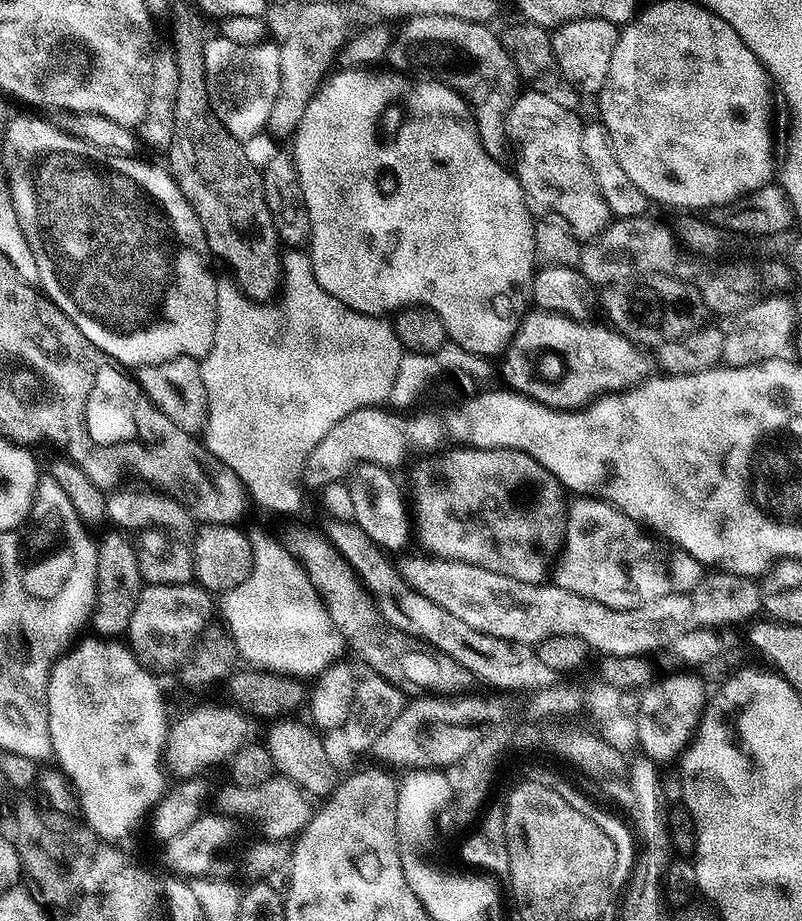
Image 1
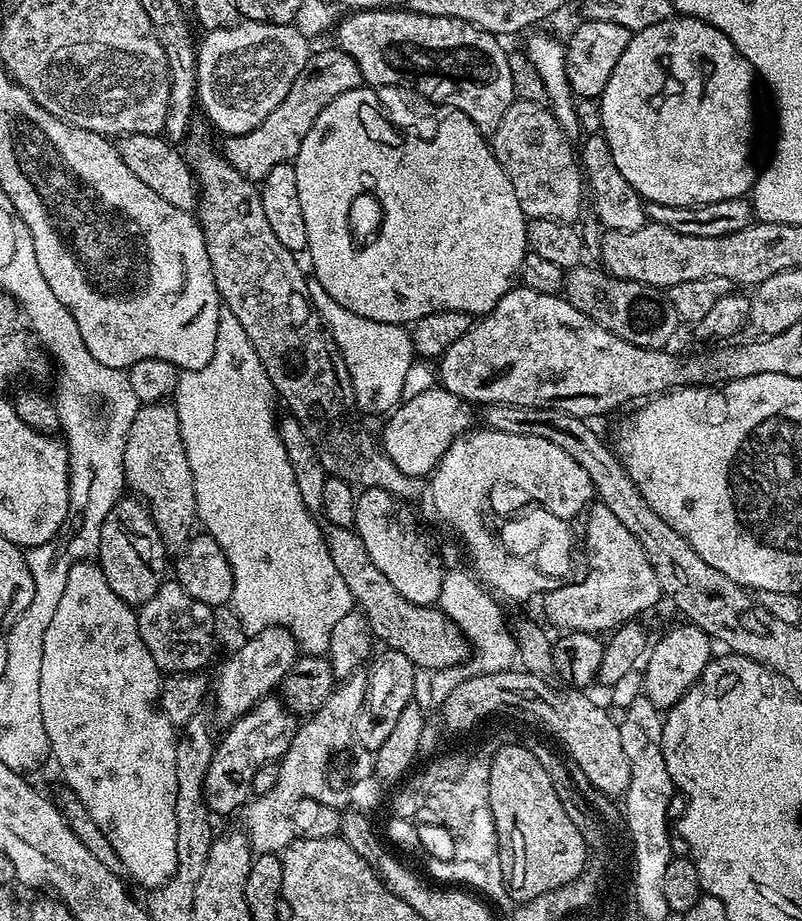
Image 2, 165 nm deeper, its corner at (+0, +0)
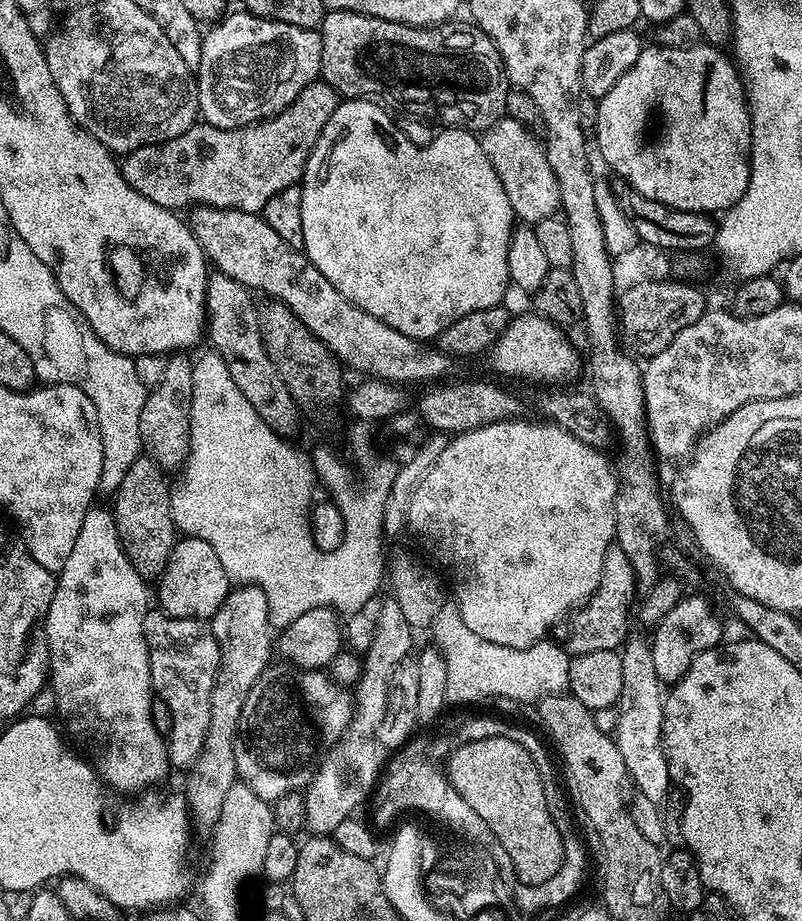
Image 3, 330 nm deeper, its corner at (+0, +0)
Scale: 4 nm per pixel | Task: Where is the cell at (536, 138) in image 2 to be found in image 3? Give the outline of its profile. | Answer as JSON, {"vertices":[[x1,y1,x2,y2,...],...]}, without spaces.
{"vertices":[[505,118,484,129,482,143,486,158,490,158,490,166,494,166,502,182,502,190,506,190,506,198,510,198,513,217,535,226,542,222,542,218,550,218,560,212,560,191,558,178,554,178,554,170,550,170,547,147,541,137,532,132,535,131,529,125]]}

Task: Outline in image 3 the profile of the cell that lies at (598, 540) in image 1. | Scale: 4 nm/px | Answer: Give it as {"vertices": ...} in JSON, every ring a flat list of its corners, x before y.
{"vertices":[[619,546,609,548,602,566,602,578,594,594,588,599,588,603,571,617,572,633,568,636,568,644,566,643,567,651,572,656,590,654,590,650,617,651,629,635,628,611,632,608,632,599,635,598,636,592,638,593,638,585,630,558,626,558]]}

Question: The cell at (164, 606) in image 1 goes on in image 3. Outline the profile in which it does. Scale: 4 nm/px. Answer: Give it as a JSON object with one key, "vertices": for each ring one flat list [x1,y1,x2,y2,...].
{"vertices":[[150,610,146,614,144,637,148,647,152,691,155,698,169,707,173,719,166,735,168,759,173,769,184,770,199,758,210,730,210,694,220,660,218,642,205,621,168,616,159,610]]}

